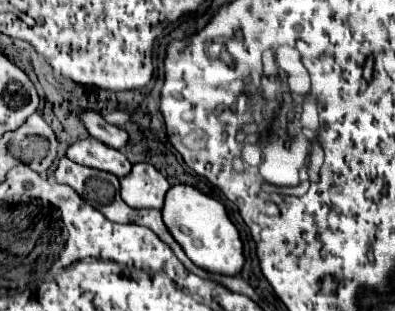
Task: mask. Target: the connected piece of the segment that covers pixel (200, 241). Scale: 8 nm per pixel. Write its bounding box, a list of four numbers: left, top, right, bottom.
[163,185,245,277]

